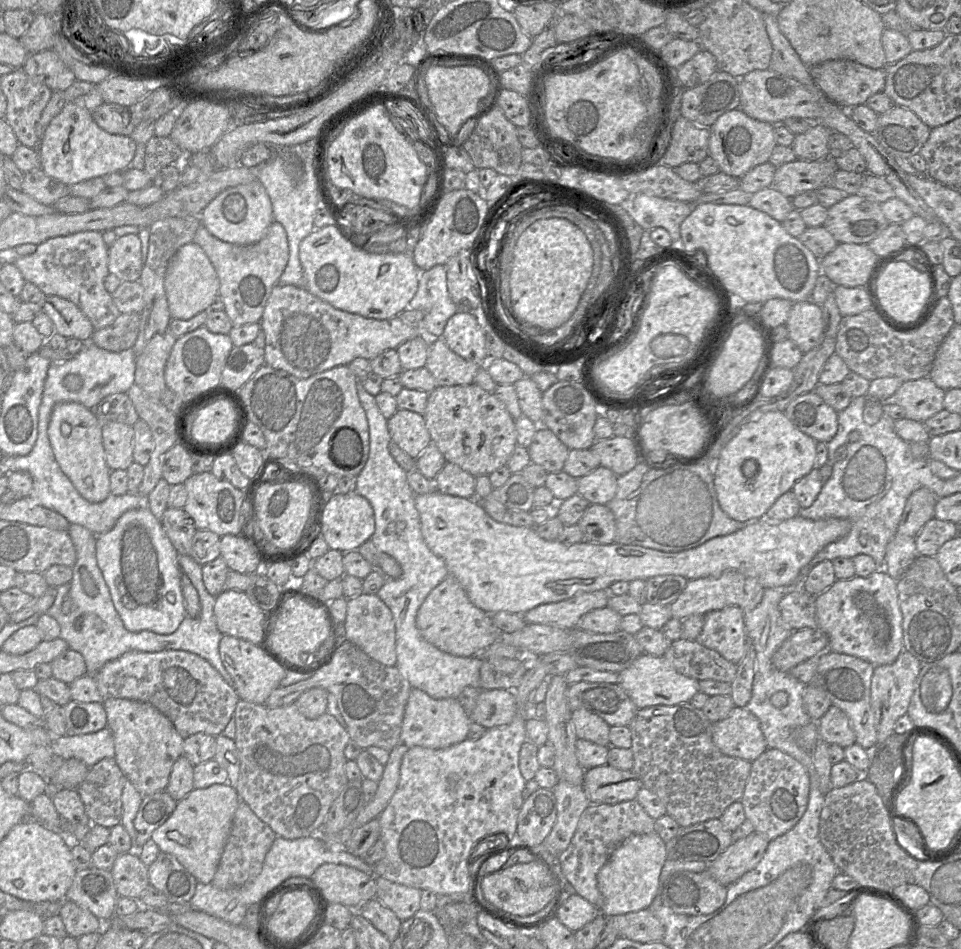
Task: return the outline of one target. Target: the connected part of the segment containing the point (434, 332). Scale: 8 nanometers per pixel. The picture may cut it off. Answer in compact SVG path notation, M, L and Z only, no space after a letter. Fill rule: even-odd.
M436 265L429 270L419 272L418 290L408 303L407 310L421 310L424 313L424 318L417 327L428 339L442 338L447 321L459 311L448 292L444 265Z

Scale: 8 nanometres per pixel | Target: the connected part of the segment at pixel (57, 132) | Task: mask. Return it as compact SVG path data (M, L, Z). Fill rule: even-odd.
M67 102L50 121L38 145L41 169L66 185L125 171L136 148L137 143L130 136L108 133L96 124L87 108L73 102Z

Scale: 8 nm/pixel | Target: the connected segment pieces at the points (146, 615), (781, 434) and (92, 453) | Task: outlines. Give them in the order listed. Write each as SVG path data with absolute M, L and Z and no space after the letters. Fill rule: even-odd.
M143 503L126 511L108 532L96 537L96 558L114 607L130 632L174 633L186 617L178 552L162 523Z
M768 411L748 422L723 447L714 467L714 487L721 509L746 525L765 517L775 501L816 466L817 441L799 430L784 411Z
M76 402L56 404L48 425L48 438L55 460L79 494L91 503L101 502L111 494L111 470L105 460L101 427L102 423L97 419L93 409Z

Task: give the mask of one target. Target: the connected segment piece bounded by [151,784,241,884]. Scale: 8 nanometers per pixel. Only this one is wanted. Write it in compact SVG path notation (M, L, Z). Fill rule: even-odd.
M230 785L194 788L177 802L167 821L152 833L151 840L160 851L173 855L198 882L209 884L216 873L240 801L235 788Z

